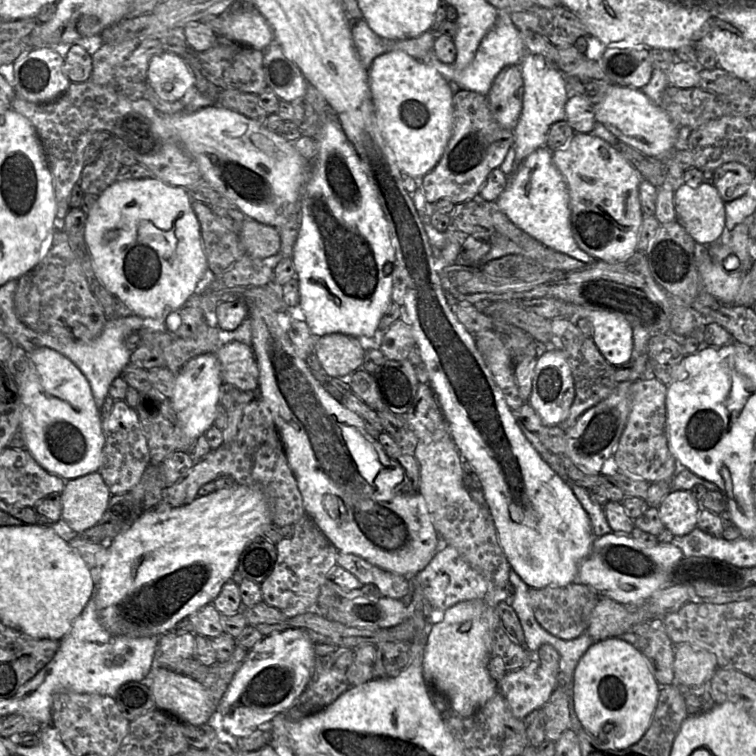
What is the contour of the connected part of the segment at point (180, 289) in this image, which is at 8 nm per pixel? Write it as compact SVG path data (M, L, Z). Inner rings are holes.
M157 178L119 179L105 189L96 199L89 213L86 215L84 240L88 248L93 270L107 291L126 303L133 314L142 318L152 318L165 321L166 317L174 311L181 309L185 302L195 293L199 281L209 269L207 257L203 248L203 241L199 221L192 207L192 198L187 190L178 186L171 186Z

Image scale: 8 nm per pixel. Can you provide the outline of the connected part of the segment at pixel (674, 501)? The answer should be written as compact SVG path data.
M688 490L669 492L657 507L659 517L674 536L683 536L697 527L701 503Z

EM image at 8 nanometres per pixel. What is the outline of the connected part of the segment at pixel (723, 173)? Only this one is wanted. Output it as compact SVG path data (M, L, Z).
M728 162L719 166L713 175L714 186L725 202L741 197L754 184L754 172L738 162Z

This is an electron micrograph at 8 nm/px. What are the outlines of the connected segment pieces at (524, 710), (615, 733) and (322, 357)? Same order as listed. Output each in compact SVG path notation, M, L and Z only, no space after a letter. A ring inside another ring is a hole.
M537 655L521 668L507 672L498 683L498 691L507 701L512 714L521 720L542 708L557 687L558 673L544 668Z
M610 637L591 645L575 668L574 711L584 729L604 747L623 750L637 743L647 731L657 706L659 690L650 665L640 650L620 637Z
M332 333L316 340L314 352L331 377L349 377L362 368L365 350L356 337Z

